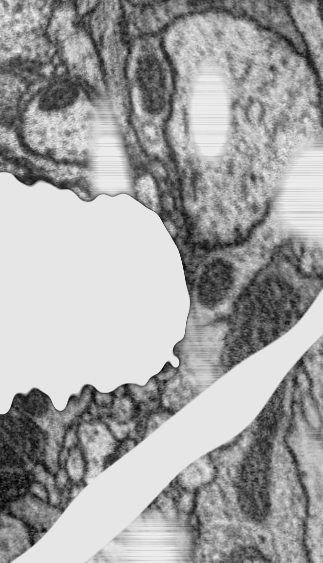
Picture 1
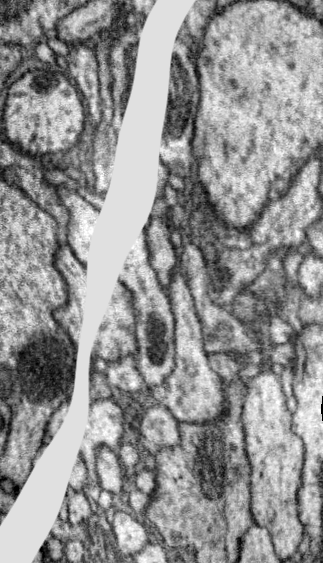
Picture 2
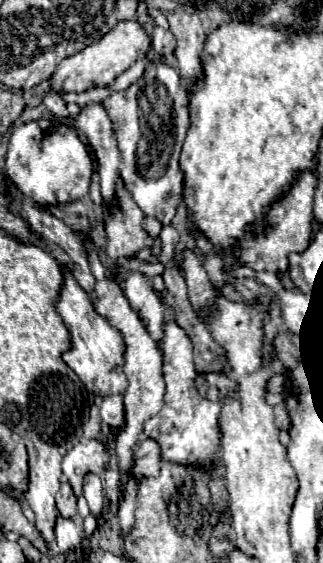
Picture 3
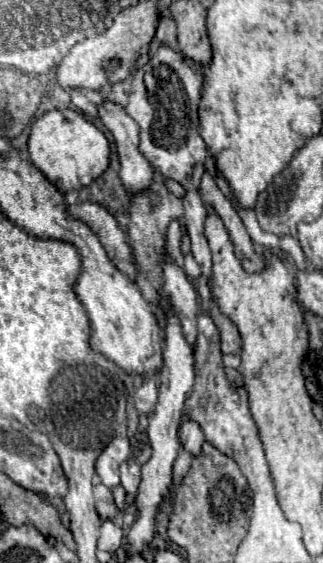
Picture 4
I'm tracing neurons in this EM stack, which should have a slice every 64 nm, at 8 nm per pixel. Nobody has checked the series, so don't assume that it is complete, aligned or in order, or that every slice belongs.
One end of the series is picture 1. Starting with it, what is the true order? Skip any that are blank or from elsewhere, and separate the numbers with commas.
1, 2, 3, 4

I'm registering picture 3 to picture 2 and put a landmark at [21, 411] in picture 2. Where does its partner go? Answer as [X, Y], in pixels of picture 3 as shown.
[37, 447]

